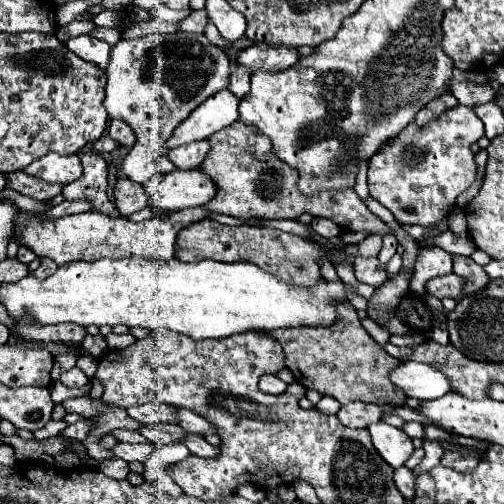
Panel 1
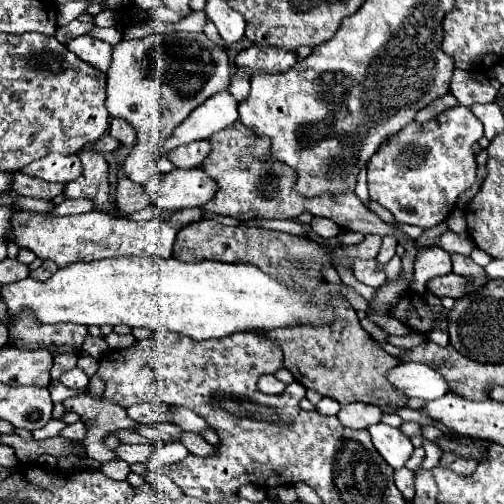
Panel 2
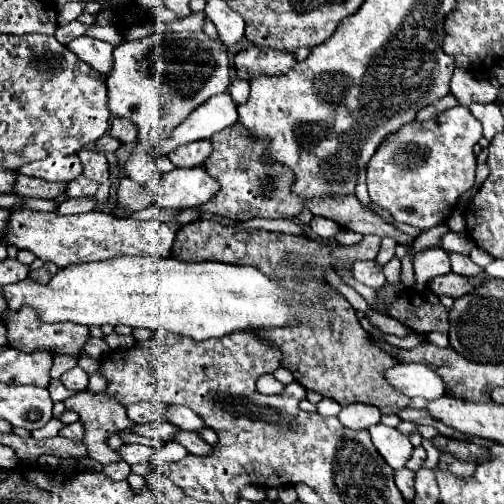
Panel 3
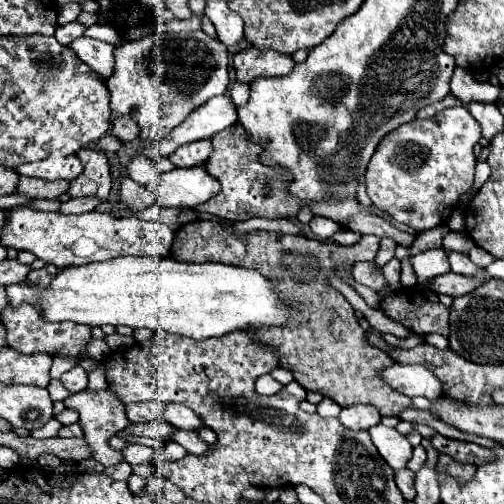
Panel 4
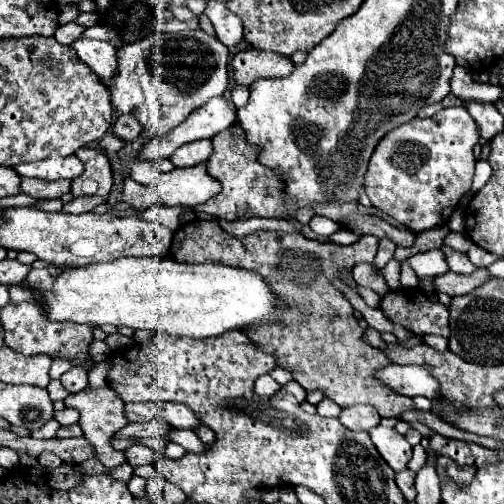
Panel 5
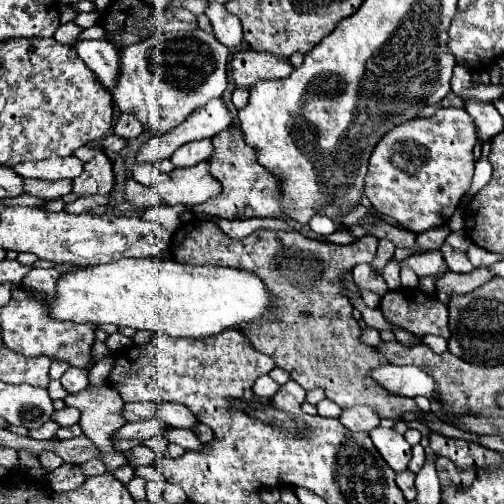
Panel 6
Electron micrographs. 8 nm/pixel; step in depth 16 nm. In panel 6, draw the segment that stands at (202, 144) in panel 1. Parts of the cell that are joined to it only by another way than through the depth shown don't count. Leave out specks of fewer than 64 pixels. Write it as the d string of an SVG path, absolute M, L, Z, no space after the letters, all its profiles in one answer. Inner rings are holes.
M198 140L198 142L192 142L192 144L184 144L180 146L174 154L172 154L172 164L174 166L196 166L204 160L210 158L212 154L212 142L210 140Z

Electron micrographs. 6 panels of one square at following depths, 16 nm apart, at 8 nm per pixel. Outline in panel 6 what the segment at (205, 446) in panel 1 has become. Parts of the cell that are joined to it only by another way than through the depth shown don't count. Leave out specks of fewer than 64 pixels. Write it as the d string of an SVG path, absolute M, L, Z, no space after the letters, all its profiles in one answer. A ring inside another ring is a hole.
M172 428L172 432L168 432L166 440L174 442L174 444L180 444L188 452L200 452L202 446L204 446L192 430L180 430L180 428Z

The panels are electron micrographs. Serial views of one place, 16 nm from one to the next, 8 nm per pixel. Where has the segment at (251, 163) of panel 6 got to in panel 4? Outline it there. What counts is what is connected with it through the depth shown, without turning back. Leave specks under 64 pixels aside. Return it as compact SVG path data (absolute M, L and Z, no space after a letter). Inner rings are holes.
M236 122L232 128L218 132L212 136L214 152L204 162L206 172L216 178L222 190L208 200L206 204L198 206L198 212L208 212L228 220L250 220L252 216L260 218L292 218L300 212L300 200L290 194L292 174L282 166L266 166L260 162L264 152L260 142L252 142L248 132Z

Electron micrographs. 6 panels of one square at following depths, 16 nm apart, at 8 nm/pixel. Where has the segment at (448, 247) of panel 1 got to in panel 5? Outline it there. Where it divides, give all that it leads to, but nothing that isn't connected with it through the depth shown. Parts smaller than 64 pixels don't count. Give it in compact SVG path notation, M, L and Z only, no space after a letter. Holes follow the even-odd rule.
M451 231L445 237L443 244L456 251L468 252L470 246L472 246L472 240L468 240L468 236L464 232Z

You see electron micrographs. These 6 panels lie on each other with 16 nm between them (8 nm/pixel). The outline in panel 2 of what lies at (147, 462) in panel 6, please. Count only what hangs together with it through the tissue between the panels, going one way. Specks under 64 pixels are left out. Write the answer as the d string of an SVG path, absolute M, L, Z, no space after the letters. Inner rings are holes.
M120 444L118 448L114 448L114 454L122 460L126 460L128 464L132 462L142 462L146 464L152 456L156 448L152 444Z

